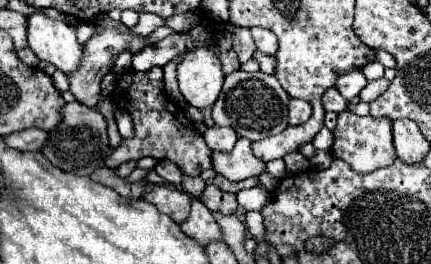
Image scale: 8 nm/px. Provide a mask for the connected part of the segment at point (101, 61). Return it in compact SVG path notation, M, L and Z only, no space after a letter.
M104 27L102 31L94 33L90 37L90 41L84 45L84 57L82 57L82 65L76 73L68 75L68 81L70 81L70 91L74 93L76 101L82 103L82 105L88 105L88 107L96 107L98 99L100 99L100 81L104 79L104 75L112 69L112 61L122 53L122 51L130 51L132 55L140 53L144 47L150 45L148 37L140 37L134 33L134 27L124 27L126 31L120 31L120 29L114 29L114 27Z

